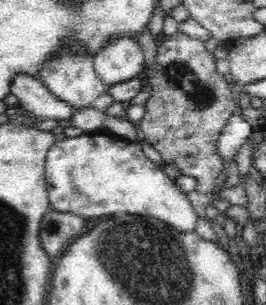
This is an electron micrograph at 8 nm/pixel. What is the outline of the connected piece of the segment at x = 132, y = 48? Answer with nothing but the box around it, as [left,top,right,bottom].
[94,38,145,86]

